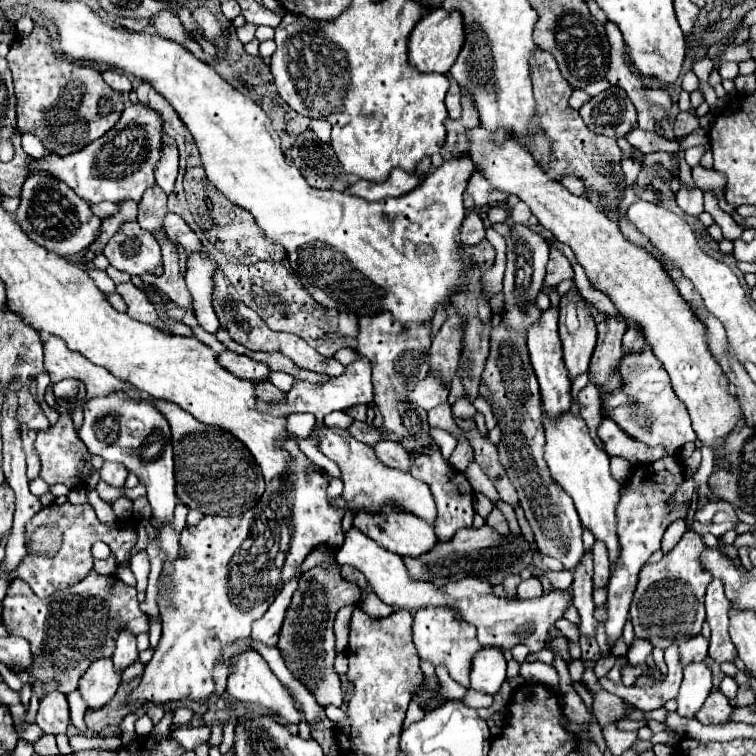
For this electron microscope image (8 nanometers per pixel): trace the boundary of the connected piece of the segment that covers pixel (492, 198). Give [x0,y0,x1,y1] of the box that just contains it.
[467,170,507,208]

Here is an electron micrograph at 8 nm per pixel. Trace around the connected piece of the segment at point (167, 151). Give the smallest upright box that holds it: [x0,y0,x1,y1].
[155,144,179,196]

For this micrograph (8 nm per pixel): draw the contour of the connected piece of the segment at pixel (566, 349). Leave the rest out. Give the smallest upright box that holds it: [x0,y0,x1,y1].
[559,288,597,380]

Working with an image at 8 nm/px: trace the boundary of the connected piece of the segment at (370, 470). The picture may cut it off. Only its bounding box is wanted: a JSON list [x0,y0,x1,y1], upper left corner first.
[319,428,437,533]

